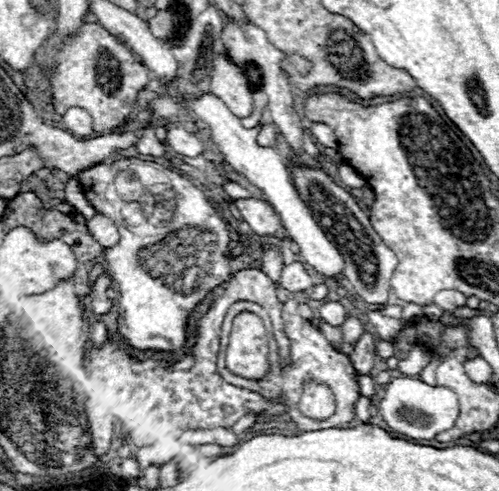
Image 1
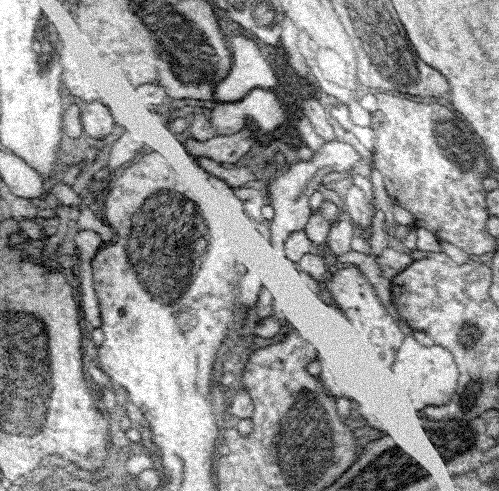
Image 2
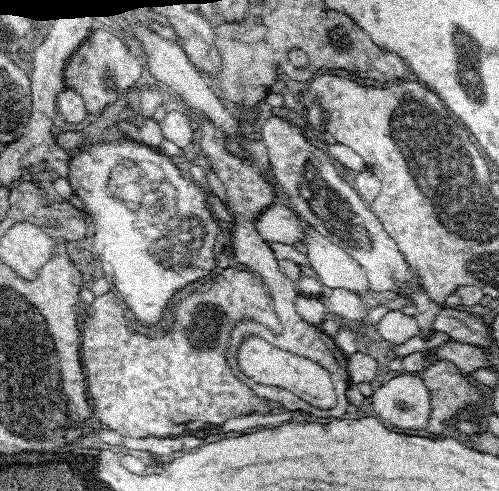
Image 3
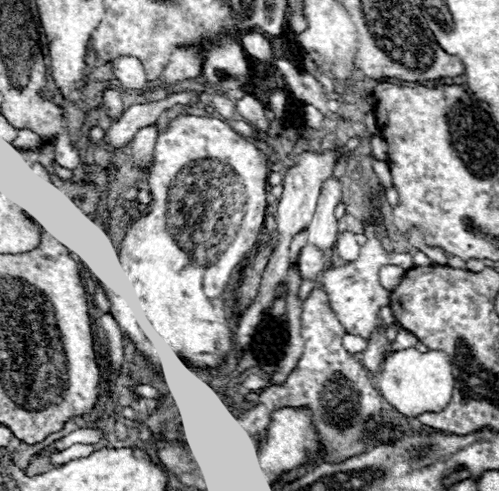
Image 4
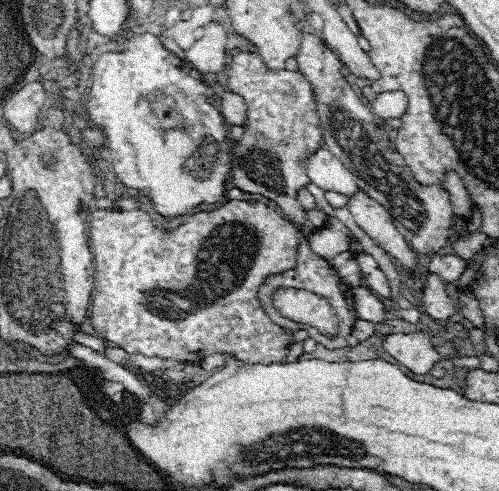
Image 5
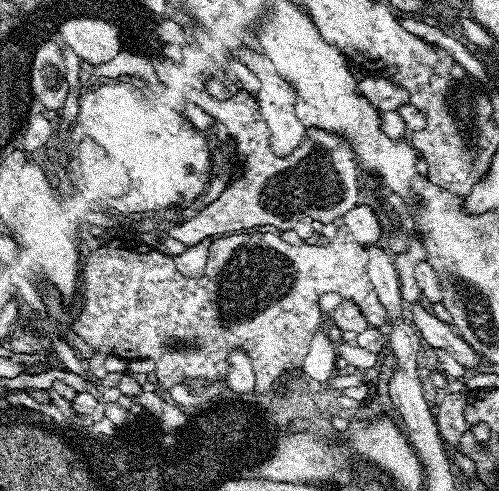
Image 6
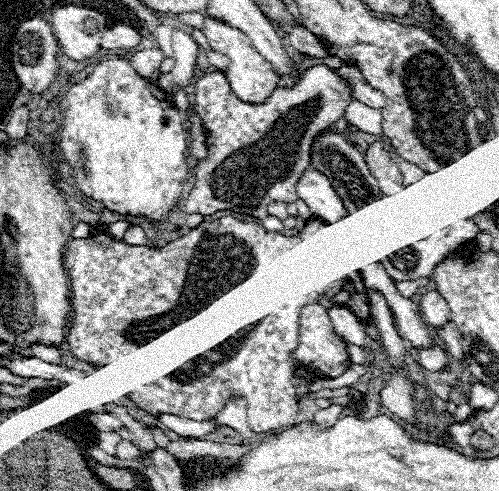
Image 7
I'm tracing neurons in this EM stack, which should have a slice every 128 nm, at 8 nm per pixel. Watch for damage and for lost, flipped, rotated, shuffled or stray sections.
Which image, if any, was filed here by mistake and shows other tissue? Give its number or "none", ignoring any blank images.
none

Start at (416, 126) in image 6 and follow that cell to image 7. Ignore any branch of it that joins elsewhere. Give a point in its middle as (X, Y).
(362, 92)

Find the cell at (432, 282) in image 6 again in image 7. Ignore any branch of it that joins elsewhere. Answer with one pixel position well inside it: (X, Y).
(436, 311)

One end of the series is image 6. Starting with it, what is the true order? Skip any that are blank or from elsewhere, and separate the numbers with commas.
6, 7, 5, 3, 1, 4, 2

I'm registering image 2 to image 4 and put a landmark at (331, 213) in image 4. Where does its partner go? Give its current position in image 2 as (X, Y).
(321, 220)

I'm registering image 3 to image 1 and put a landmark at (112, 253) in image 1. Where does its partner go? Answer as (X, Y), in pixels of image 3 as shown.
(108, 248)

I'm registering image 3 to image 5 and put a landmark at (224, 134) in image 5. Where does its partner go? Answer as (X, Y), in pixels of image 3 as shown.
(199, 205)

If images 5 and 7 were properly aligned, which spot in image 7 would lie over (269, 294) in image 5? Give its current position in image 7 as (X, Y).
(268, 348)

